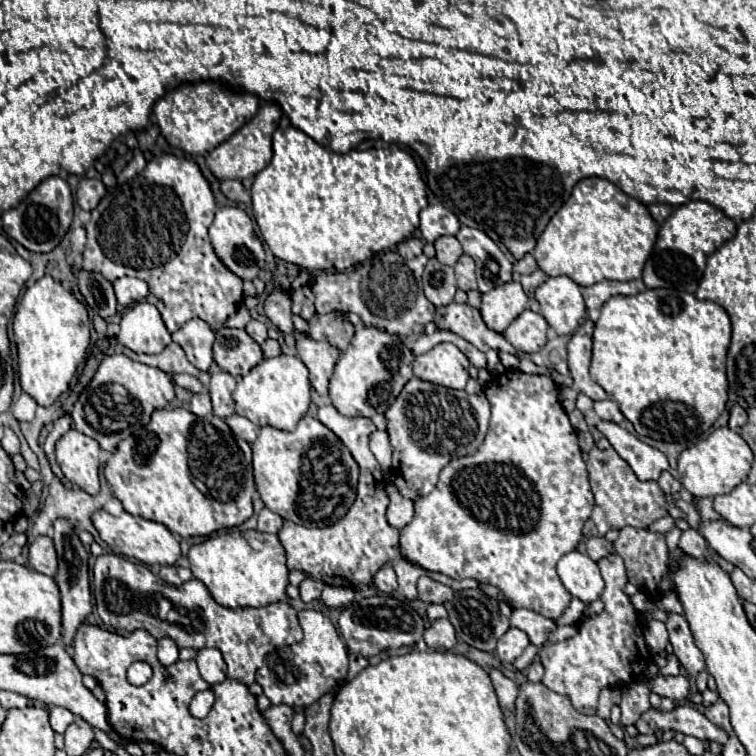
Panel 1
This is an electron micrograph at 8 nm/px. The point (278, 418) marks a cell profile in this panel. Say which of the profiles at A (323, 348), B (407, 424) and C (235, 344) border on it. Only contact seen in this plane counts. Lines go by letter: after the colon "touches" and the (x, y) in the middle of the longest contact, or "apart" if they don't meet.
A: touches (307, 369)
B: apart
C: touches (251, 368)

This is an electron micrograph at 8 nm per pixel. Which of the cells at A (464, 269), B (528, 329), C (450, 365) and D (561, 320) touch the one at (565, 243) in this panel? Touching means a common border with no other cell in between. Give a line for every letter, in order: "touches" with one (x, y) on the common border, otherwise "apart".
A: apart
B: apart
C: apart
D: touches (566, 276)

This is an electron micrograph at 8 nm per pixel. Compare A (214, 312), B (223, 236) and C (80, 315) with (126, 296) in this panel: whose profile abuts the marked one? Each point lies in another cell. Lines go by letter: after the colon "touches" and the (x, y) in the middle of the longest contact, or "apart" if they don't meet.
A: touches (136, 278)
B: apart
C: apart

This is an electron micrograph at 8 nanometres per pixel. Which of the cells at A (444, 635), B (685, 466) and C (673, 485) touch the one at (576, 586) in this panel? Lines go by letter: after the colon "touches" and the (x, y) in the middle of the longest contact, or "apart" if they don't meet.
A: apart
B: apart
C: apart

